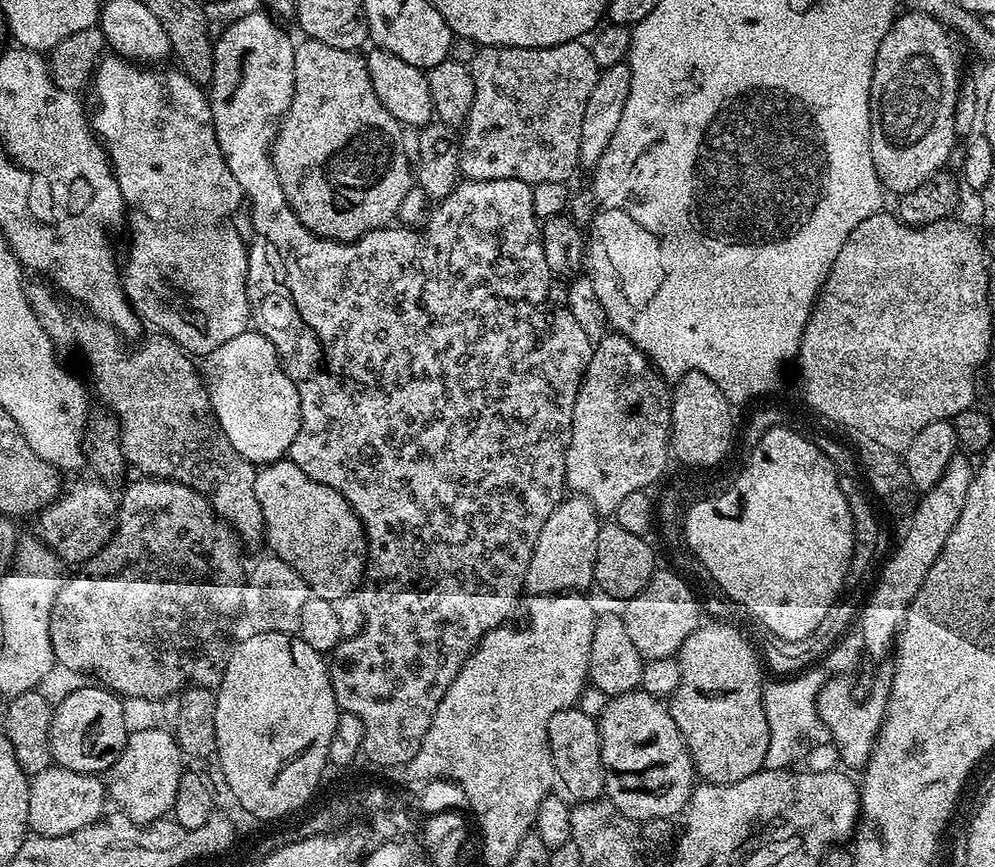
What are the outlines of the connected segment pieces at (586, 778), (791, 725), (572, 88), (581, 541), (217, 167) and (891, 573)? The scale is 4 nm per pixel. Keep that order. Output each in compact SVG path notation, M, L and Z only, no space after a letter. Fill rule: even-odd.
M578 706L563 708L550 718L548 748L552 751L552 766L555 775L564 783L563 791L573 801L599 800L605 791L604 763L600 753L600 725L597 717L582 714Z
M804 670L799 674L789 675L787 678L772 678L764 685L764 709L770 742L766 750L764 768L778 770L788 768L796 760L796 755L805 751L804 739L818 728L816 715L816 702L813 697L820 681L825 678L825 673L820 670Z
M571 40L565 44L555 44L549 48L501 48L484 46L477 51L470 65L474 78L474 102L470 106L468 121L464 123L460 142L460 170L470 180L521 180L533 185L538 182L568 182L581 167L578 146L582 142L582 114L586 114L586 101L594 91L594 82L598 82L601 68L594 62L594 54L587 43Z
M572 494L561 500L554 514L546 518L542 534L538 534L538 542L526 570L525 589L532 596L580 592L588 590L584 589L588 587L591 589L594 584L594 550L600 525L596 509L584 497Z
M108 54L96 65L94 85L96 84L96 113L90 116L92 131L100 137L108 153L108 161L112 163L112 173L116 176L118 186L122 190L126 220L128 228L132 231L132 249L128 252L128 261L122 264L122 279L124 292L132 307L145 321L153 324L157 333L170 337L189 354L207 354L213 352L222 342L230 342L238 334L249 331L250 309L248 306L248 250L245 241L240 241L236 228L232 225L232 212L236 212L242 205L242 193L238 182L234 182L234 174L230 174L230 166L226 166L226 158L222 158L222 150L218 146L218 138L214 134L212 125L212 111L208 105L205 89L196 84L185 72L147 72L147 67L131 60L124 60L115 54Z
M958 454L953 458L936 485L921 495L924 497L917 502L900 545L887 557L888 568L885 568L879 591L876 591L874 602L864 616L863 630L868 647L882 650L888 636L891 636L894 622L898 621L904 612L909 596L916 596L920 589L920 580L924 572L930 570L938 554L942 554L942 546L946 544L946 538L950 538L950 530L954 530L954 522L958 522L958 514L962 514L966 506L966 494L970 490L970 482L974 475L974 464L967 458L969 459L964 454Z

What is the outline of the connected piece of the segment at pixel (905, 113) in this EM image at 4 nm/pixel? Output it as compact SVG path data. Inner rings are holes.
M905 11L893 19L890 30L886 38L878 46L878 54L874 62L874 74L870 82L870 158L874 158L874 170L880 179L880 187L885 193L903 194L914 190L914 186L922 186L926 178L933 176L935 172L941 171L945 167L948 155L952 152L952 147L958 144L956 135L956 97L960 91L962 77L960 77L960 56L956 53L956 44L953 33L945 25L938 23L934 18L930 18L925 12Z

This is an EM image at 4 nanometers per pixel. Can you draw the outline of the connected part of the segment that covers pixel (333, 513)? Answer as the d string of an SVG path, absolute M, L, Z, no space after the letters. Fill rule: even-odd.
M290 459L275 460L273 464L265 464L256 473L256 497L258 498L258 506L262 510L262 518L264 519L264 535L266 544L269 544L271 555L276 556L282 562L286 562L298 573L301 578L308 583L308 590L311 595L318 598L326 598L330 601L336 601L343 596L353 595L359 589L364 579L364 569L368 562L368 537L364 534L364 523L358 518L358 514L346 502L346 498L342 498L342 494L338 494L338 490L334 490L325 484L319 484L314 478L310 478L299 468L296 463Z

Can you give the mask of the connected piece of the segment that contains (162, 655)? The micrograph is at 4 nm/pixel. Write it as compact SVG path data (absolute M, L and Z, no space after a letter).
M136 478L133 484L124 488L124 493L118 496L118 511L116 514L116 530L108 539L108 545L98 554L79 565L72 577L61 583L56 601L50 614L50 646L55 663L69 668L72 672L93 672L99 683L110 692L115 692L121 698L132 700L164 700L167 696L175 697L189 686L215 689L220 679L224 677L225 657L220 657L224 648L224 639L232 628L232 619L239 617L244 611L242 594L244 593L244 578L246 564L240 561L242 542L216 515L205 493L195 492L190 486L176 484L172 480L158 480L155 478Z

